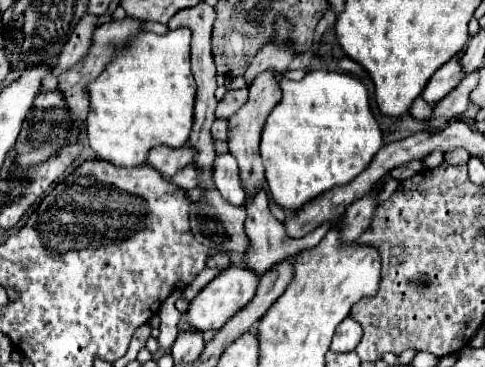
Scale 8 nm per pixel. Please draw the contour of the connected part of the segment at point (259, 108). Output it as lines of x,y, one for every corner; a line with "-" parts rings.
263,72
263,76
257,76
253,80
253,84
249,86
249,100
243,104
243,108
235,116
229,118
227,144
229,144
229,152
239,162
241,184
243,184
243,190
247,196
261,190
261,186
265,182
265,168
263,168
263,162
259,156
259,140
261,140
263,124
279,100
281,100
281,92
279,92
279,86
275,80
275,72

